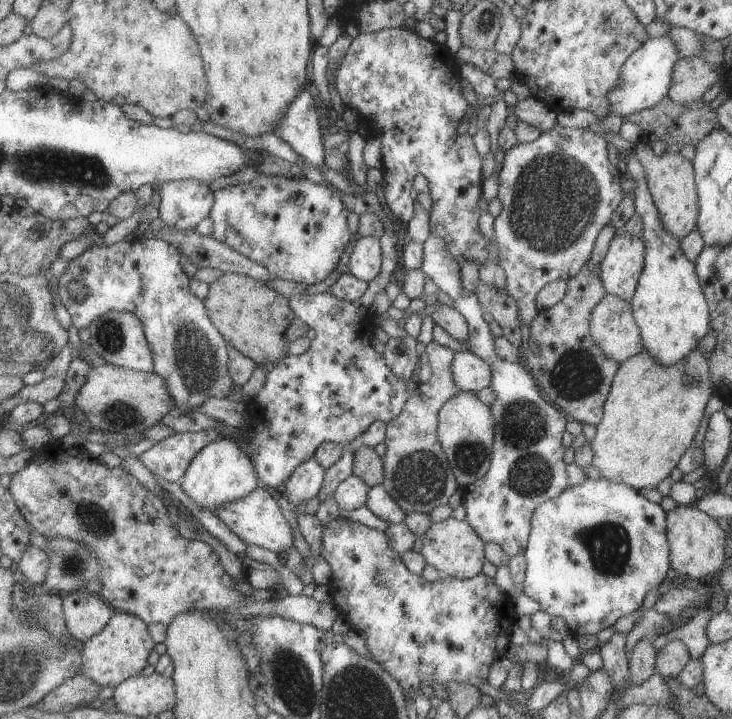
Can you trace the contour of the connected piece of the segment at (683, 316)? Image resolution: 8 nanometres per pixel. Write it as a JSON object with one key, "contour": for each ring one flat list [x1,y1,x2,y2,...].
{"contour":[[635,154,621,155,621,168,634,180,634,214,642,220,640,238,644,242,644,263,632,299,632,315,639,327,643,349,658,363,670,365,681,360,710,326,711,305,707,303,694,264,687,260,674,237,661,222,652,196,648,191,646,176]]}

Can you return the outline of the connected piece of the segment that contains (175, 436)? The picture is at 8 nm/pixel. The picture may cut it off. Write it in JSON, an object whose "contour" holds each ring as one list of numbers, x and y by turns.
{"contour":[[215,429,171,433,169,437,155,442,151,449,141,452,137,458,153,475,179,484,195,453,219,437]]}

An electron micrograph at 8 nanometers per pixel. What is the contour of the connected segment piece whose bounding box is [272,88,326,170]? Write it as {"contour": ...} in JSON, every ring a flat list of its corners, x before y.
{"contour":[[299,89,287,105,280,121,272,128,272,133,314,168,322,168,323,152,326,144,321,142,319,109,306,89]]}

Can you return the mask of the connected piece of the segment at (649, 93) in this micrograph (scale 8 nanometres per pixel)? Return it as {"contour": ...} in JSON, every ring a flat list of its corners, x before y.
{"contour":[[665,35,648,38,625,59,615,86,606,92,608,114,613,113,624,119,634,112,655,106,671,86,671,73,677,59,675,45]]}

